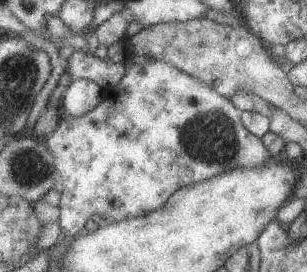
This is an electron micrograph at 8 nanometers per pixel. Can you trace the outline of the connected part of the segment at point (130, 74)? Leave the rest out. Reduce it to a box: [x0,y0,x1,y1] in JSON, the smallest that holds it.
[45,62,269,236]

